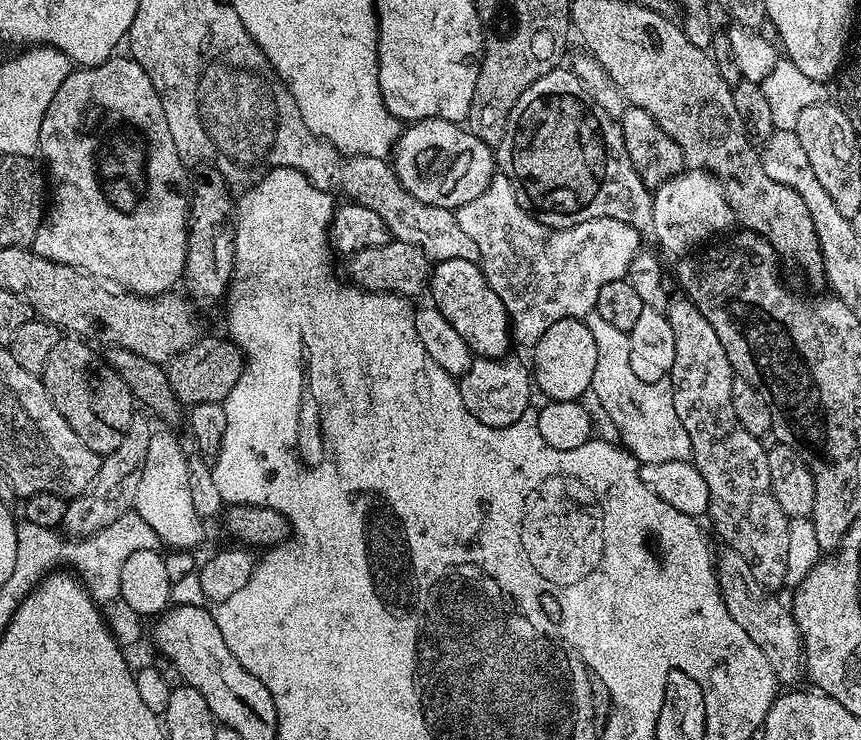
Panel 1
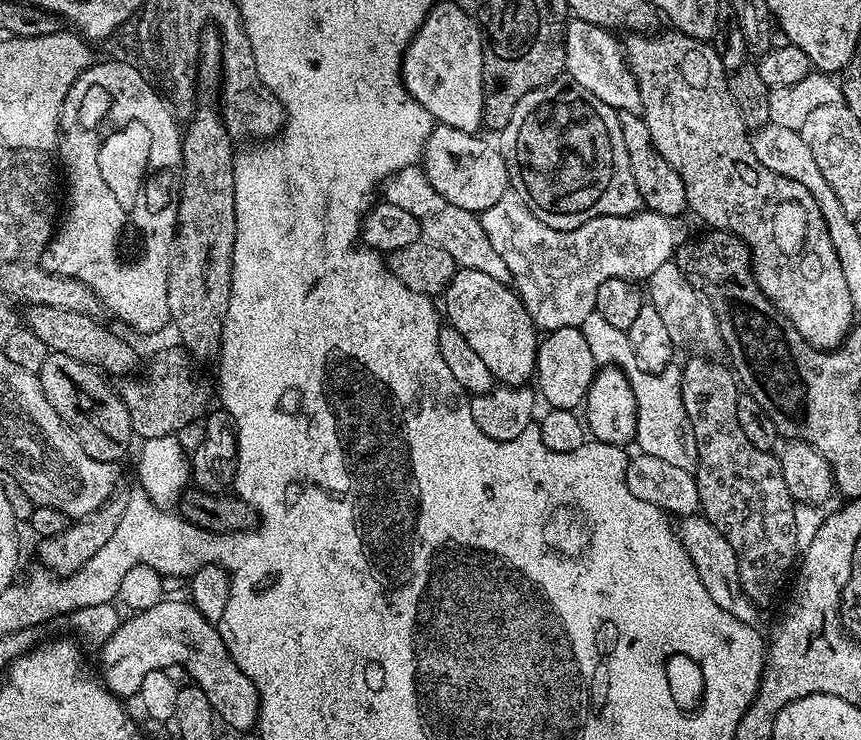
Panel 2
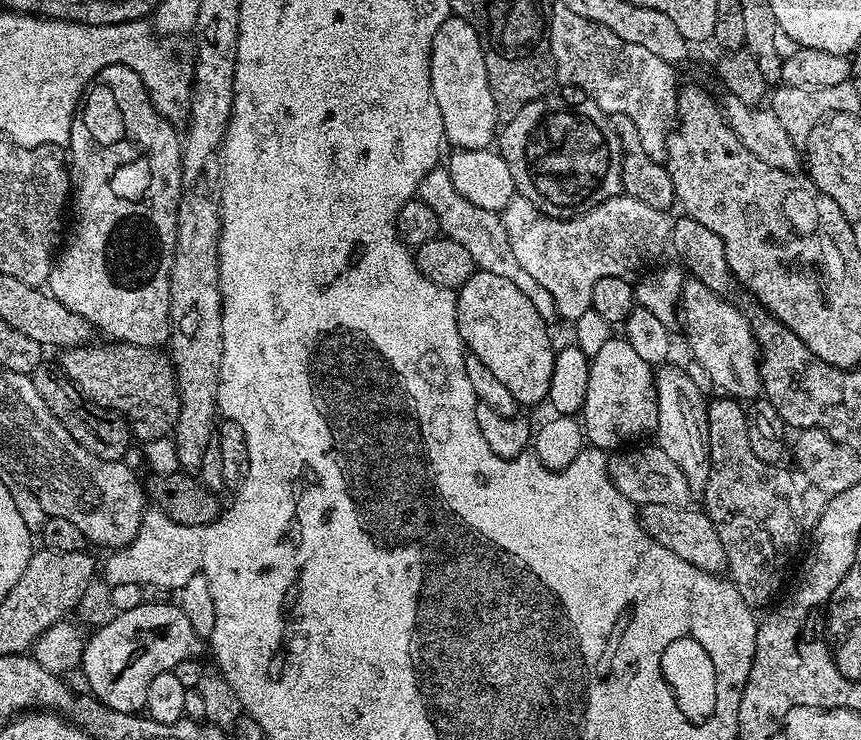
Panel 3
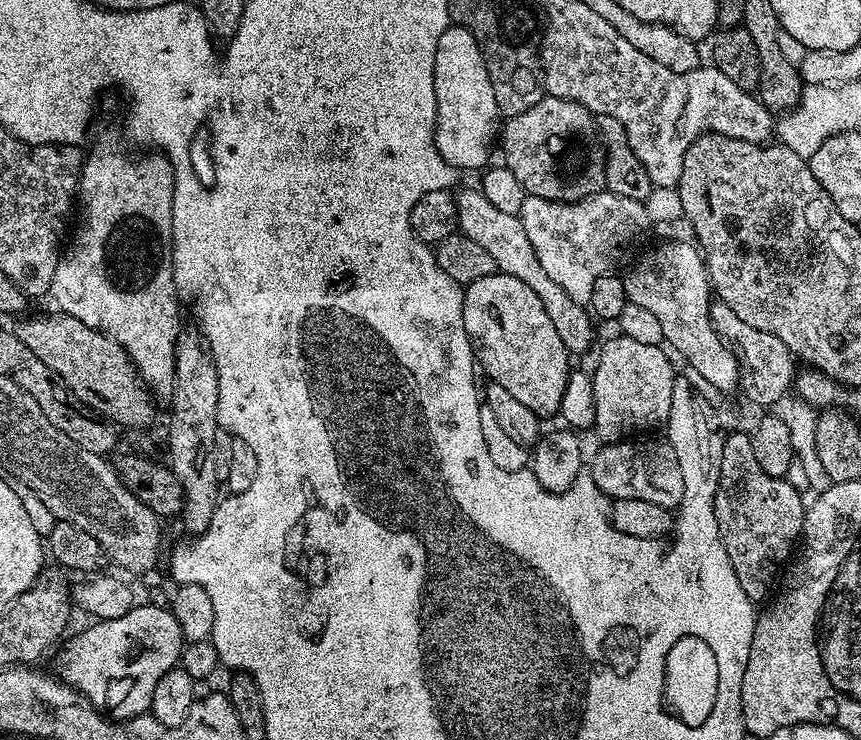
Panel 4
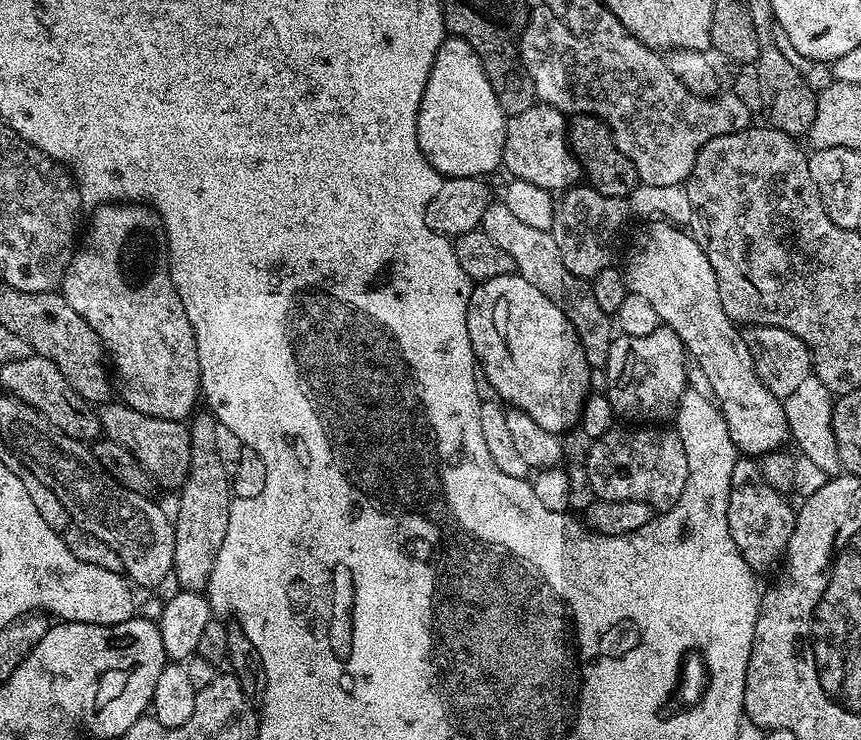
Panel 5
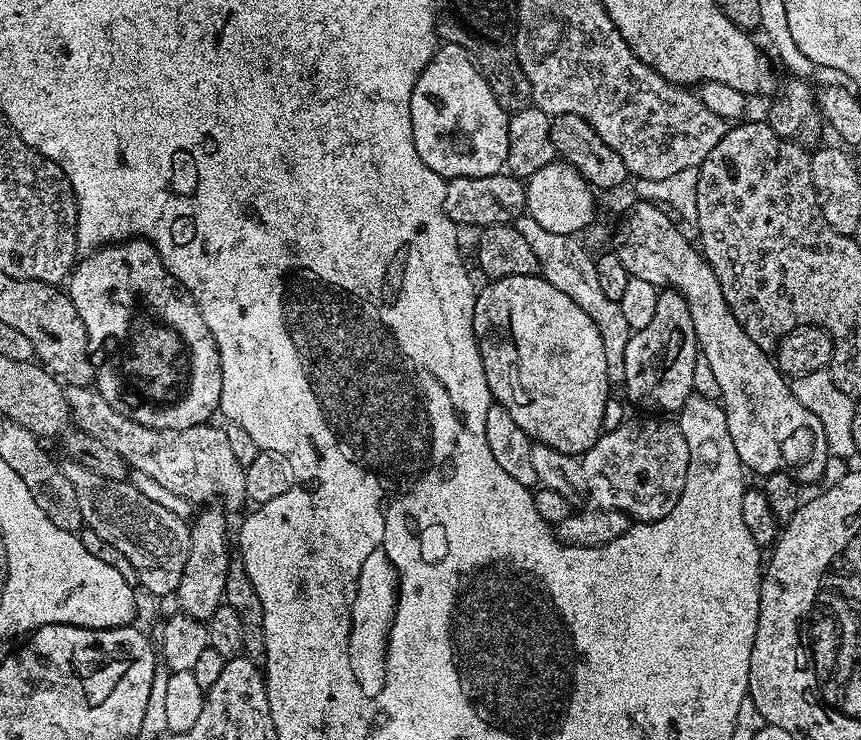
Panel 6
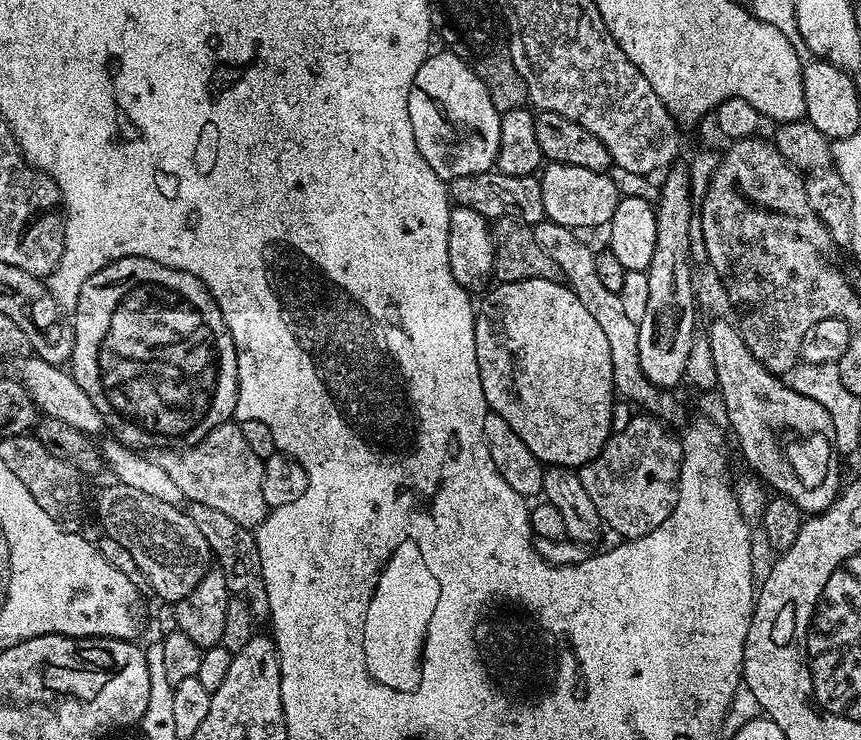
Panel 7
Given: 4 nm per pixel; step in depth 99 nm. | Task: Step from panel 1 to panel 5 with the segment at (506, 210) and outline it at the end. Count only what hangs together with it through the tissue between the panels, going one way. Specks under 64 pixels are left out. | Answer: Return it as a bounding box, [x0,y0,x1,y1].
[550,186,626,278]

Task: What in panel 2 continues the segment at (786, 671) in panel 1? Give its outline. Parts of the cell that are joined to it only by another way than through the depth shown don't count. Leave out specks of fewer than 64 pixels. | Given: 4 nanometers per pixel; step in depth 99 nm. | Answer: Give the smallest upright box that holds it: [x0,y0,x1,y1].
[678,514,758,625]

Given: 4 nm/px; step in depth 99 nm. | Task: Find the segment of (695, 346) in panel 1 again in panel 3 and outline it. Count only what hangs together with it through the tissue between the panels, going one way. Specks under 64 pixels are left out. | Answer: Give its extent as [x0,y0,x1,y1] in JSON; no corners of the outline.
[702,398,804,610]

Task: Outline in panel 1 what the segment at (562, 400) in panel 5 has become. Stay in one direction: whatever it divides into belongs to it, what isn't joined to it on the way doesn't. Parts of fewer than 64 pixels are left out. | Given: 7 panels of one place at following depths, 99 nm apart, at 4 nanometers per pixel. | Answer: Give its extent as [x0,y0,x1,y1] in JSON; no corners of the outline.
[431,258,514,360]

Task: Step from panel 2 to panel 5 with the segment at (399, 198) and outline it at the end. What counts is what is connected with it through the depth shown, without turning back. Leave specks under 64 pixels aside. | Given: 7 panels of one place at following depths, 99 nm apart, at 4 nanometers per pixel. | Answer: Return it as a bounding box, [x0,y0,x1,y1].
[482,202,614,369]

